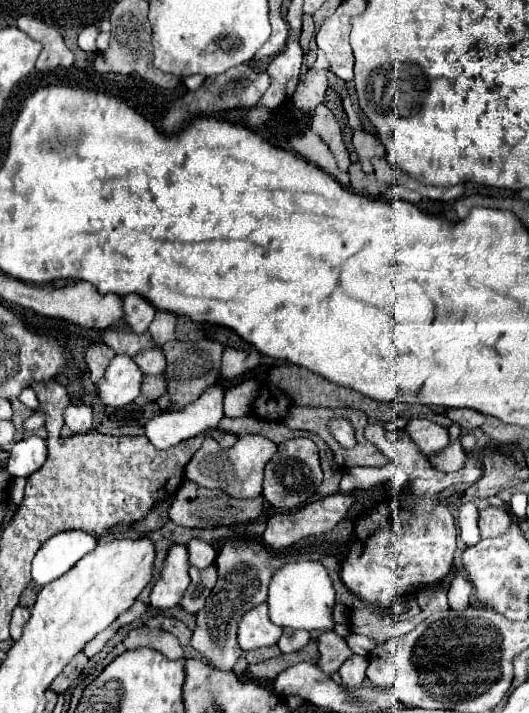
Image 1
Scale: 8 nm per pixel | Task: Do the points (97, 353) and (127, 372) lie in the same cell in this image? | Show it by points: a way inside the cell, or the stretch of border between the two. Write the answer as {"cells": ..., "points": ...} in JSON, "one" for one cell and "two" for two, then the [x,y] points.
{"cells":"two","points":[[97,386],[100,384],[100,381],[102,380],[102,377],[104,376],[104,373],[106,372],[108,365],[112,362],[112,359],[117,354]]}

